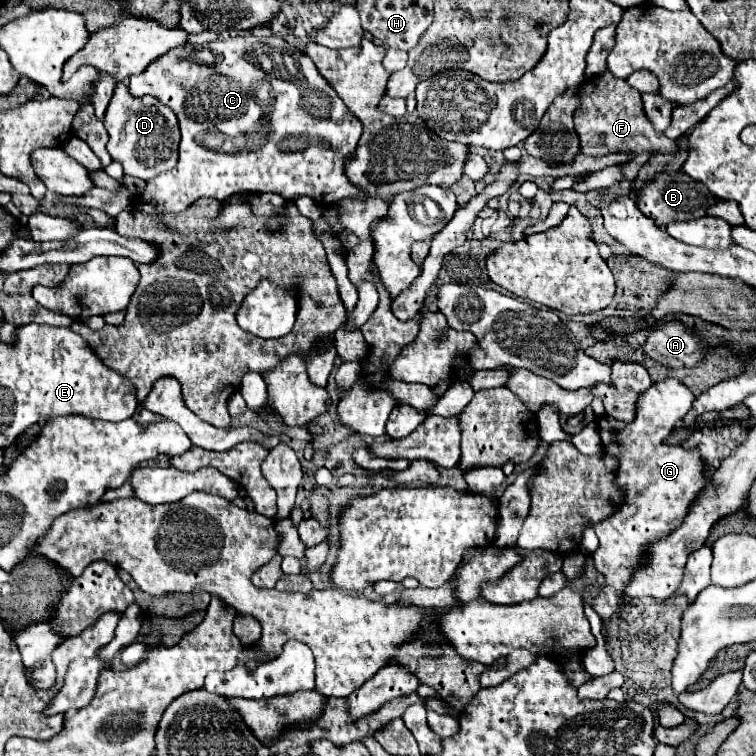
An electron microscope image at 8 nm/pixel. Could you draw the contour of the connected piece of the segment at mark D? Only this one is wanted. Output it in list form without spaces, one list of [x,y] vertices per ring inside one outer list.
[[[119,81],[115,87],[115,95],[103,117],[103,123],[109,133],[107,151],[111,153],[113,161],[119,161],[123,165],[125,175],[149,181],[151,177],[175,167],[181,141],[179,121],[177,115],[157,97],[133,97],[129,93],[129,87]]]

